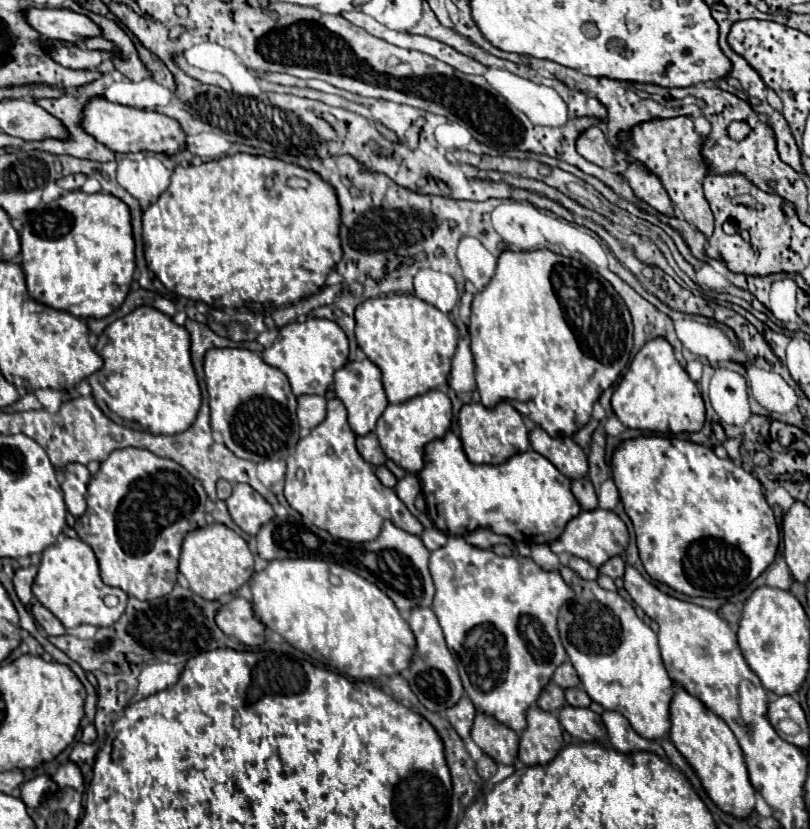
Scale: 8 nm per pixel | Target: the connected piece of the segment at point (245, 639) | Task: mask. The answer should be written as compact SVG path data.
M234 596L230 604L220 606L216 624L224 634L238 638L246 646L260 646L264 642L264 624L254 620L252 604L242 596Z

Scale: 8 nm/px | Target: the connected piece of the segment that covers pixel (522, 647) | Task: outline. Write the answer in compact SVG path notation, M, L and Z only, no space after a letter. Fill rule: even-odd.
M450 536L446 546L430 554L430 572L436 586L432 610L440 622L450 652L462 666L458 670L466 696L476 710L486 712L508 728L520 732L526 728L526 708L536 702L542 688L550 682L554 668L568 658L558 636L556 618L558 608L570 600L570 588L558 572L542 572L532 558L496 556L492 550L470 546L462 536Z

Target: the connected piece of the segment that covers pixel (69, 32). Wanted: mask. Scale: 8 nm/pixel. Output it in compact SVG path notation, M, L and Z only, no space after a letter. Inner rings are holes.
M26 8L24 18L48 40L82 44L86 36L100 36L98 26L90 18L64 8Z

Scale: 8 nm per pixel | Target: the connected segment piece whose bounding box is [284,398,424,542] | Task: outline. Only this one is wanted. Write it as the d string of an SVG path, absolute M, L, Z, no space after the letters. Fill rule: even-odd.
M338 398L328 400L328 414L324 422L312 428L312 432L296 444L294 454L288 456L284 486L288 504L318 528L348 542L368 542L378 538L384 520L390 520L394 526L420 536L424 530L420 520L406 508L392 488L384 486L376 478L372 464L362 460L358 454L354 444L356 438L346 414L348 412ZM298 468L304 470L304 480L296 478Z

